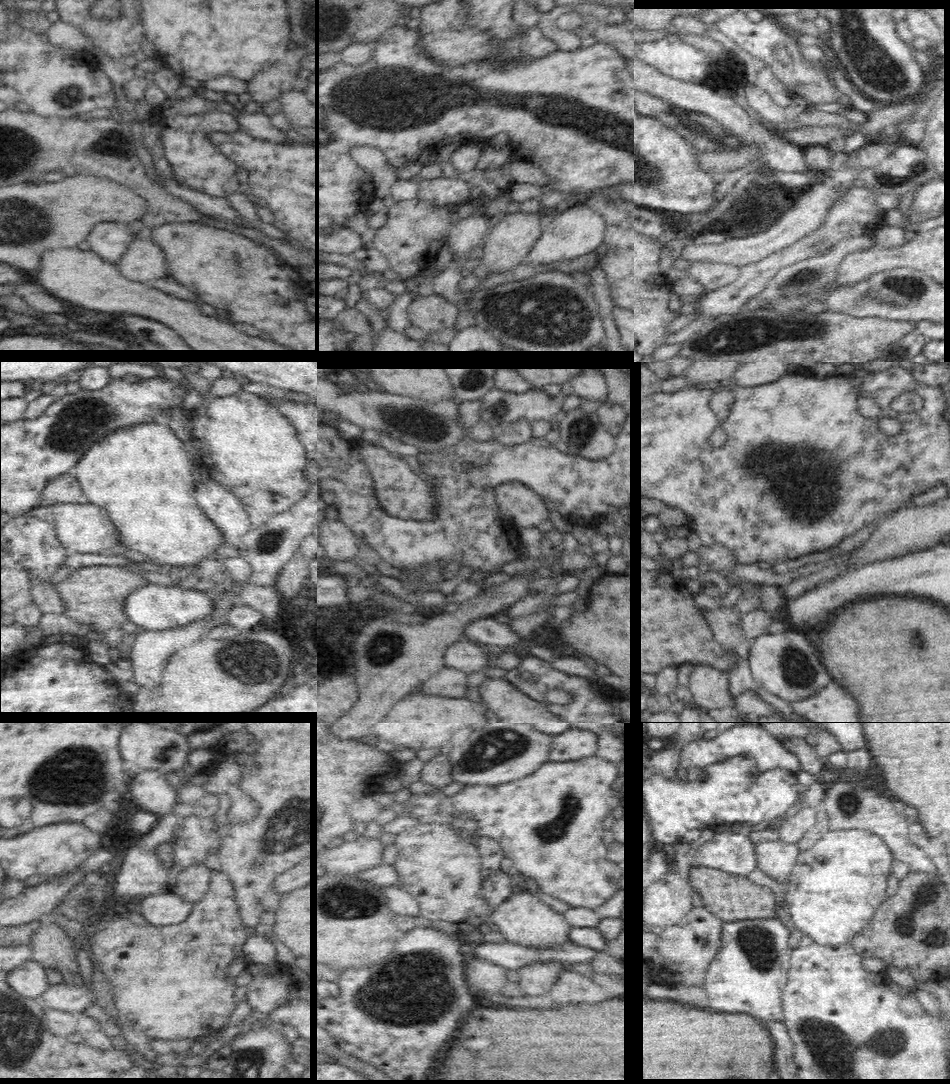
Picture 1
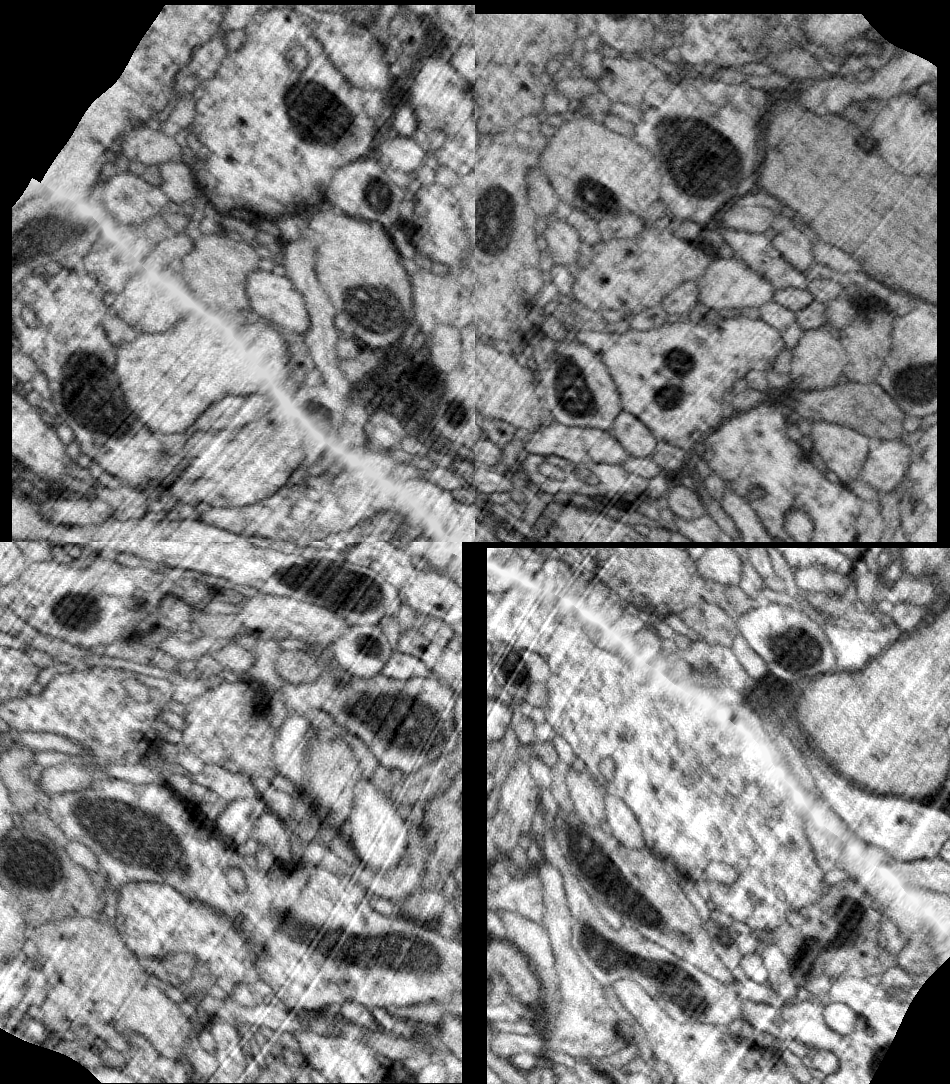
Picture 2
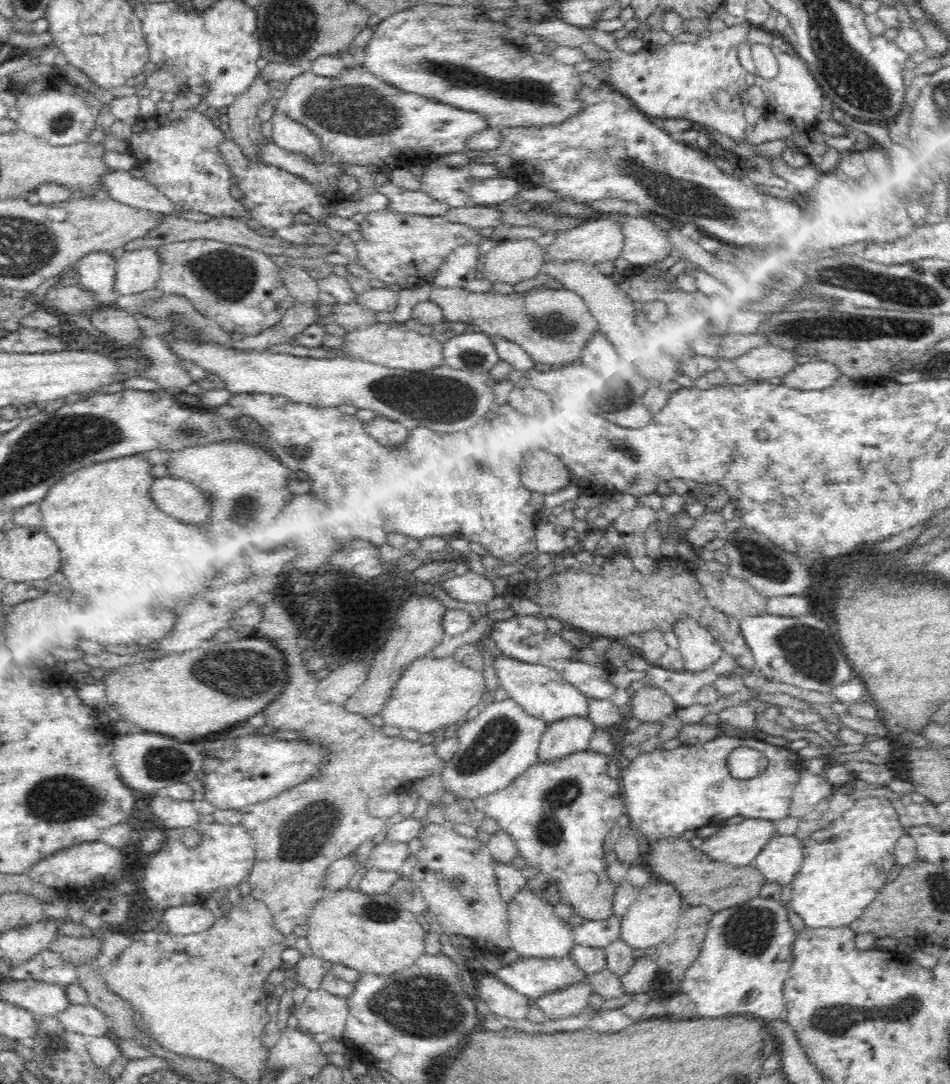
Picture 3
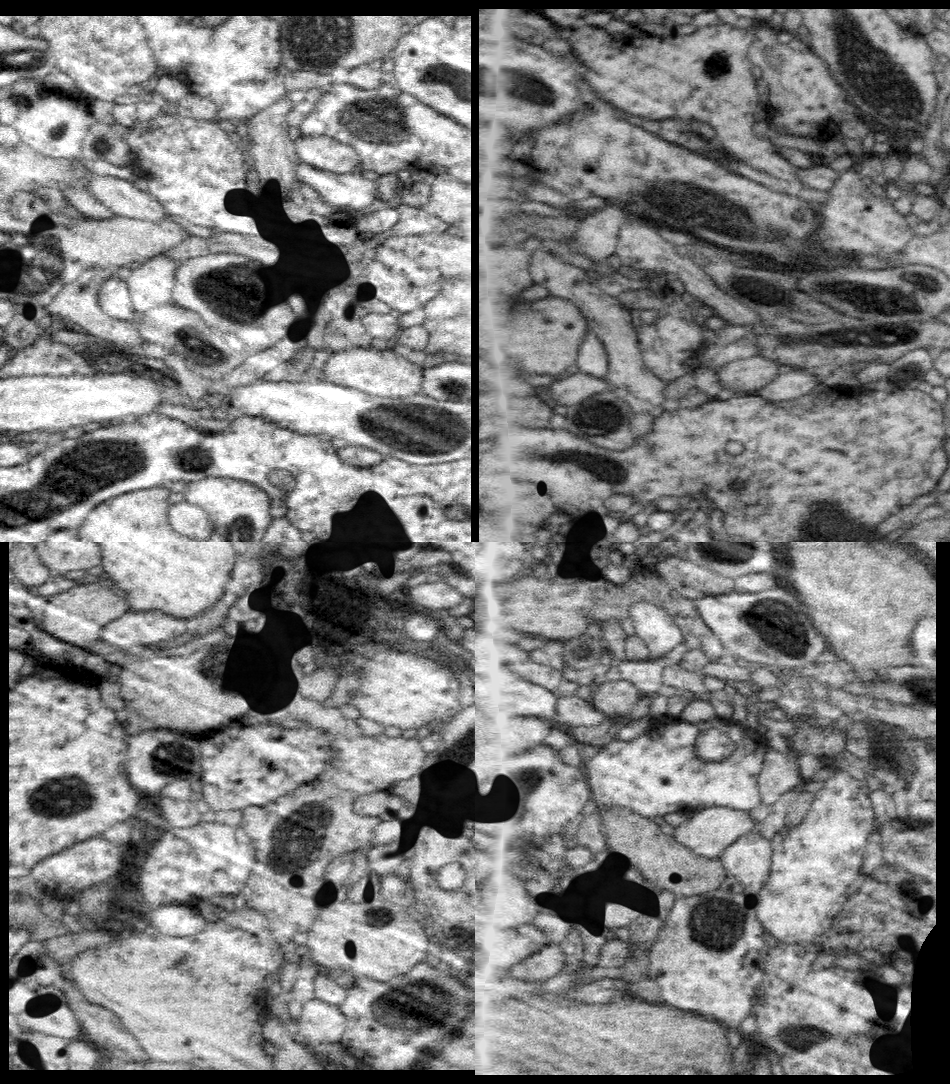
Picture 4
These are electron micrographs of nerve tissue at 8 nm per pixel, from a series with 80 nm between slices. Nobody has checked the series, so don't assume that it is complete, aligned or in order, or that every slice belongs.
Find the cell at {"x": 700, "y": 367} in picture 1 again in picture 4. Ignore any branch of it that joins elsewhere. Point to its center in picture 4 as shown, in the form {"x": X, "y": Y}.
{"x": 748, "y": 376}

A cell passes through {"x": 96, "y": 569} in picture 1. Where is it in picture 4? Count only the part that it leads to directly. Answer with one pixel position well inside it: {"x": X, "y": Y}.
{"x": 78, "y": 617}

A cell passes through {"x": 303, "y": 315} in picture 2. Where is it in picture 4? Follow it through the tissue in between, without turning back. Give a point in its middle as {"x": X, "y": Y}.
{"x": 148, "y": 627}

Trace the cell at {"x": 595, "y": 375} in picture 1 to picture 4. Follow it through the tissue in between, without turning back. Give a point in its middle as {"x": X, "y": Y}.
{"x": 593, "y": 360}

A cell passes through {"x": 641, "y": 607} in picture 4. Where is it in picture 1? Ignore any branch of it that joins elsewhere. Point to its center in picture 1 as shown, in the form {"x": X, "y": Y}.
{"x": 708, "y": 689}

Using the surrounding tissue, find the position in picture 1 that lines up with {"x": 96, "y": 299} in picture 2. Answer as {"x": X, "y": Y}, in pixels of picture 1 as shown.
{"x": 27, "y": 505}

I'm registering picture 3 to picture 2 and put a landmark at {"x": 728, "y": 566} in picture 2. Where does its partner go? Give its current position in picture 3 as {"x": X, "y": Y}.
{"x": 707, "y": 658}

